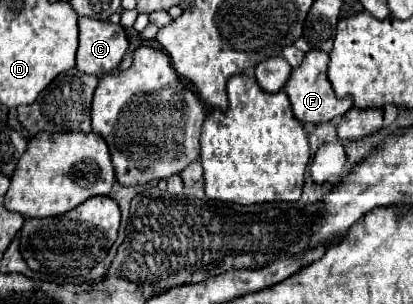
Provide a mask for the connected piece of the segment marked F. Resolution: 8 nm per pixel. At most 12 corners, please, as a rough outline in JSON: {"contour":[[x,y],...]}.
{"contour":[[306,53],[284,91],[302,123],[328,123],[352,109],[326,77],[328,55]]}

